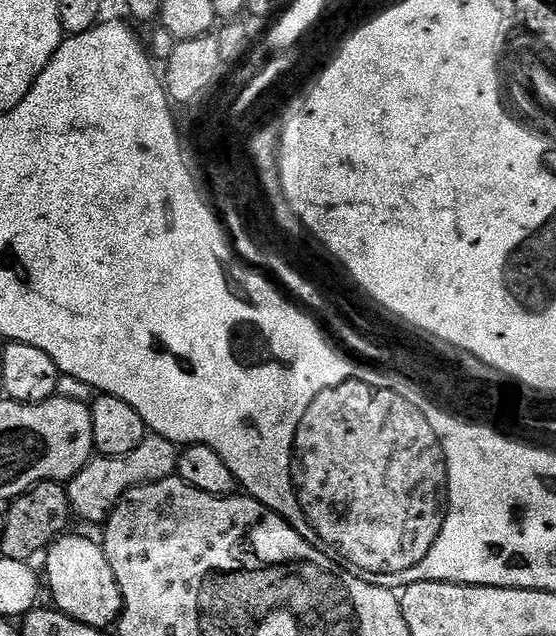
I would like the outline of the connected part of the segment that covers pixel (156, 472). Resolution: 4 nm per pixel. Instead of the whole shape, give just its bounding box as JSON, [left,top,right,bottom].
[67,434,178,525]

